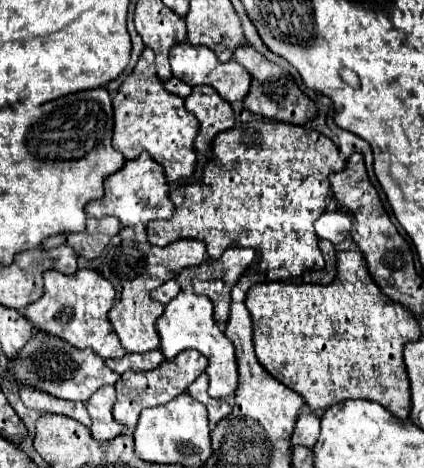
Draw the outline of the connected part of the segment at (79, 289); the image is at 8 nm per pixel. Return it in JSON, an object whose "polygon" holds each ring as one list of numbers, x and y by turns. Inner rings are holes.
{"polygon":[[79,269,73,275,65,275,59,271,45,271,45,293,39,301,31,303,25,309,27,321,45,335,53,335,63,339,65,343,73,345,75,349,93,349,103,359,123,357,125,349,119,343,117,333,113,331,107,313,119,301,117,291,113,285,93,269]]}

